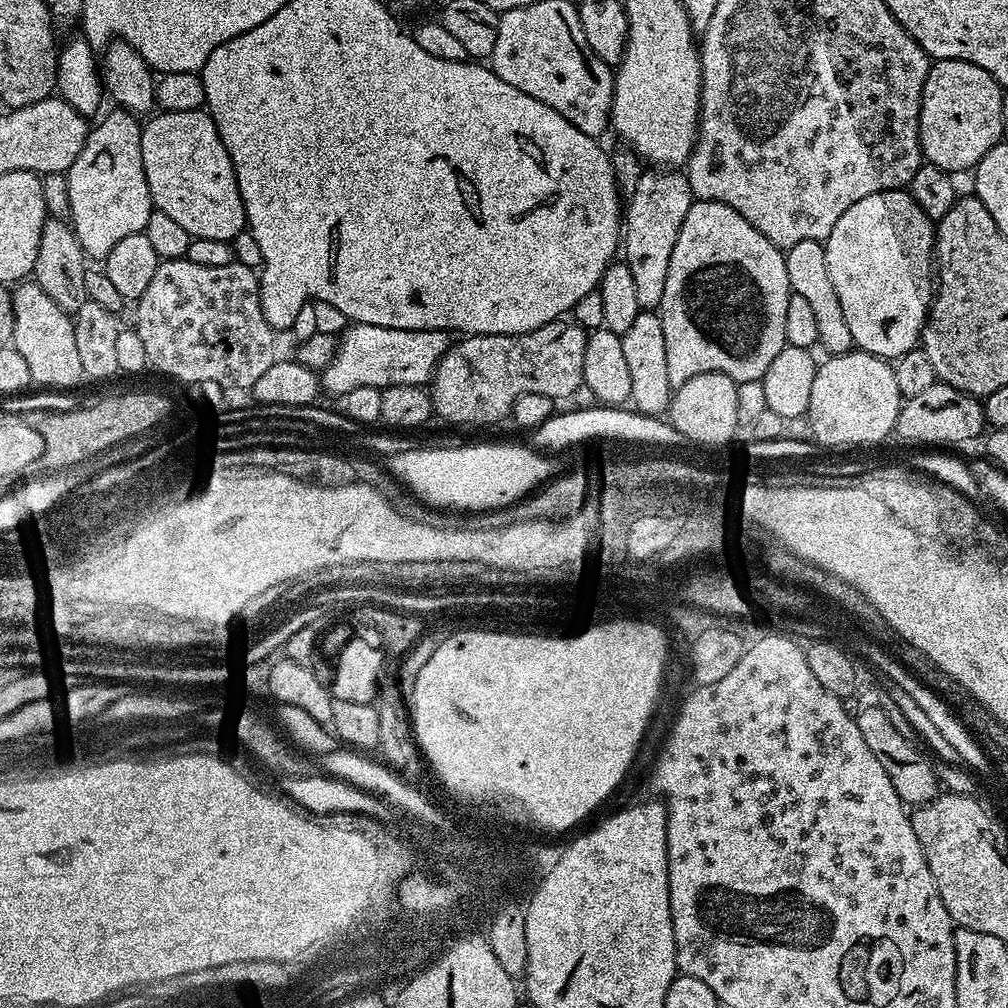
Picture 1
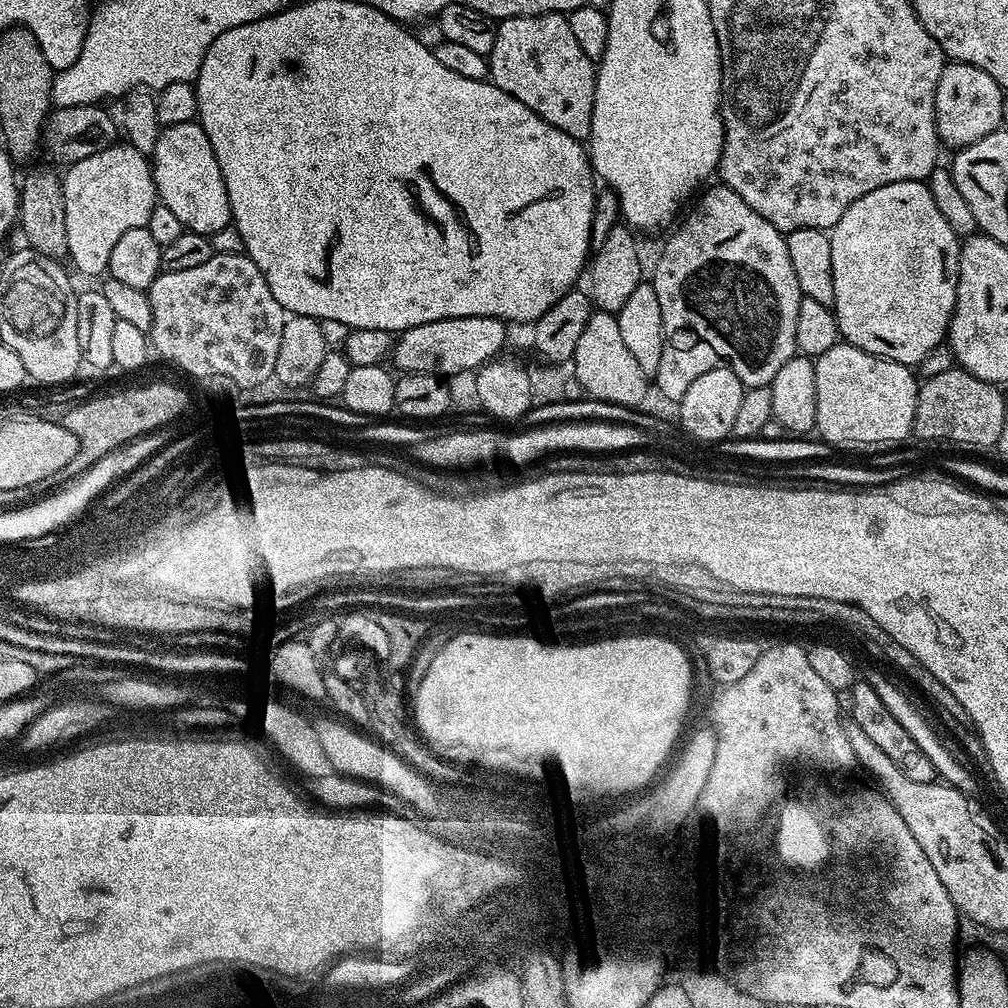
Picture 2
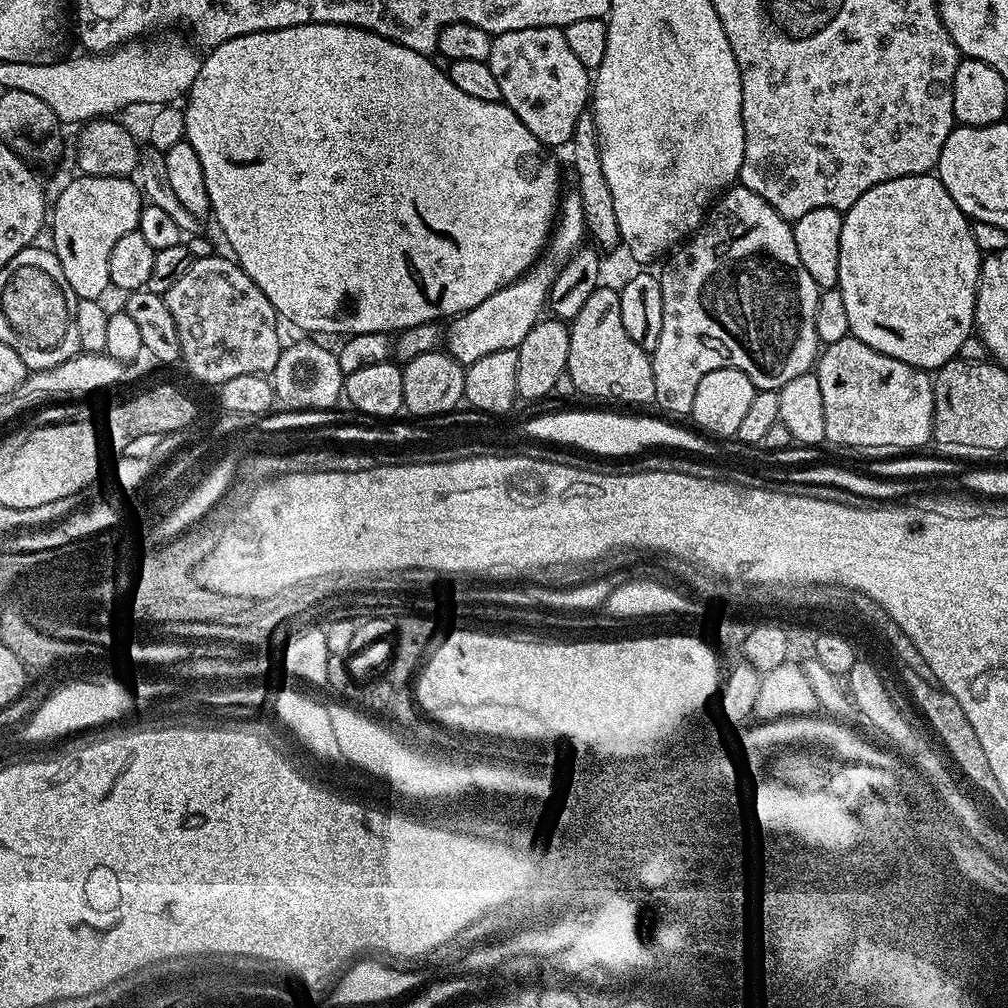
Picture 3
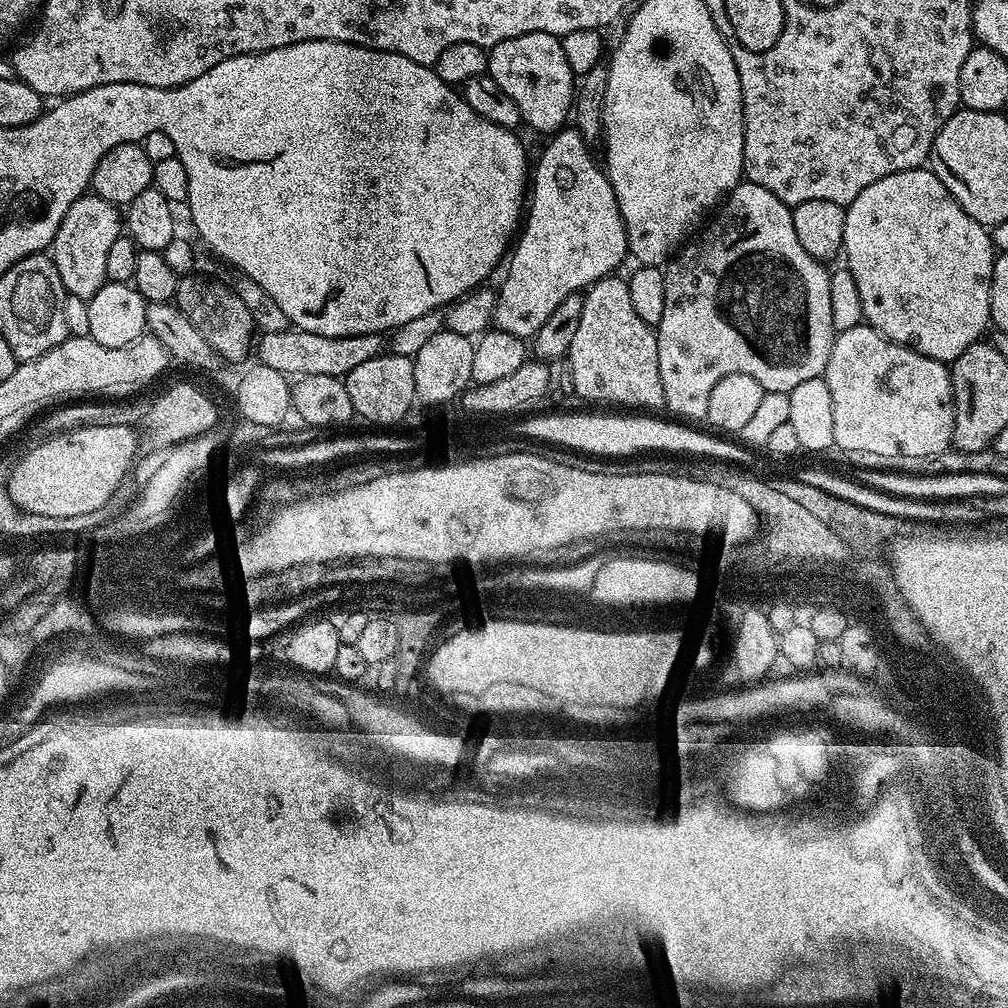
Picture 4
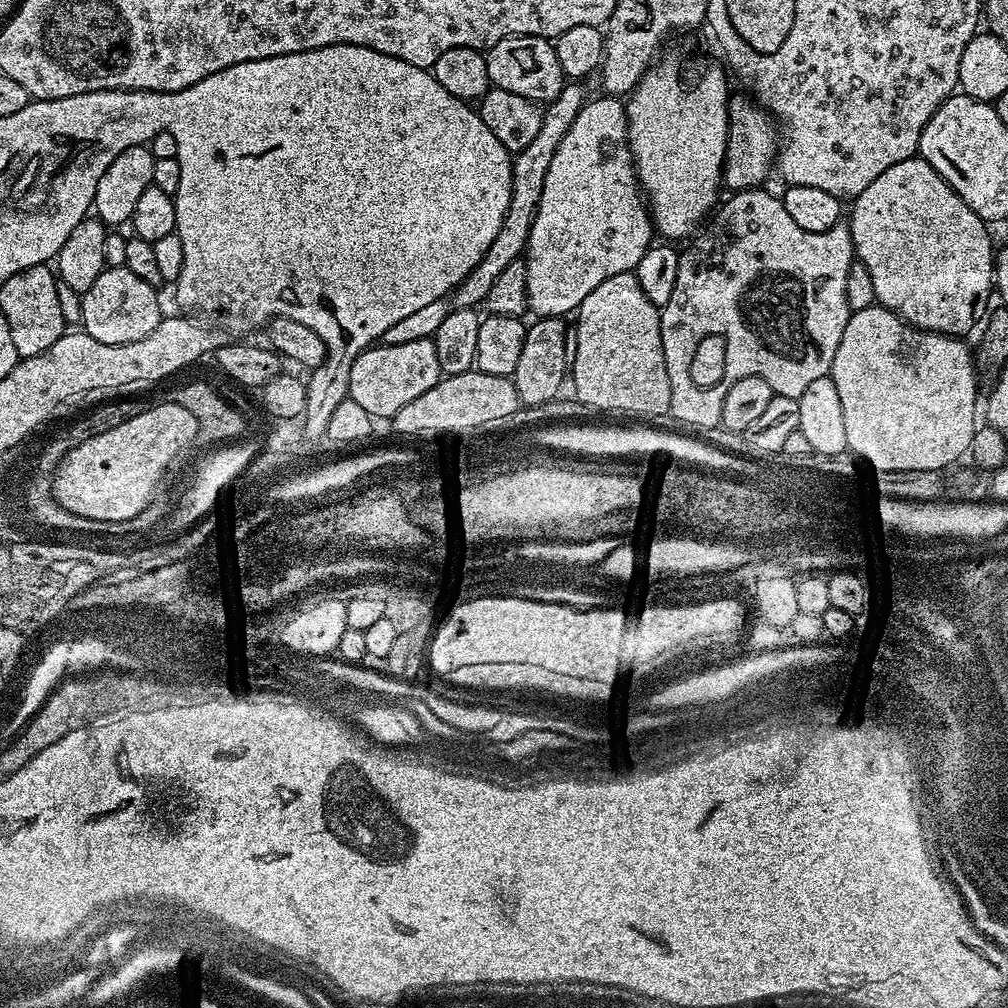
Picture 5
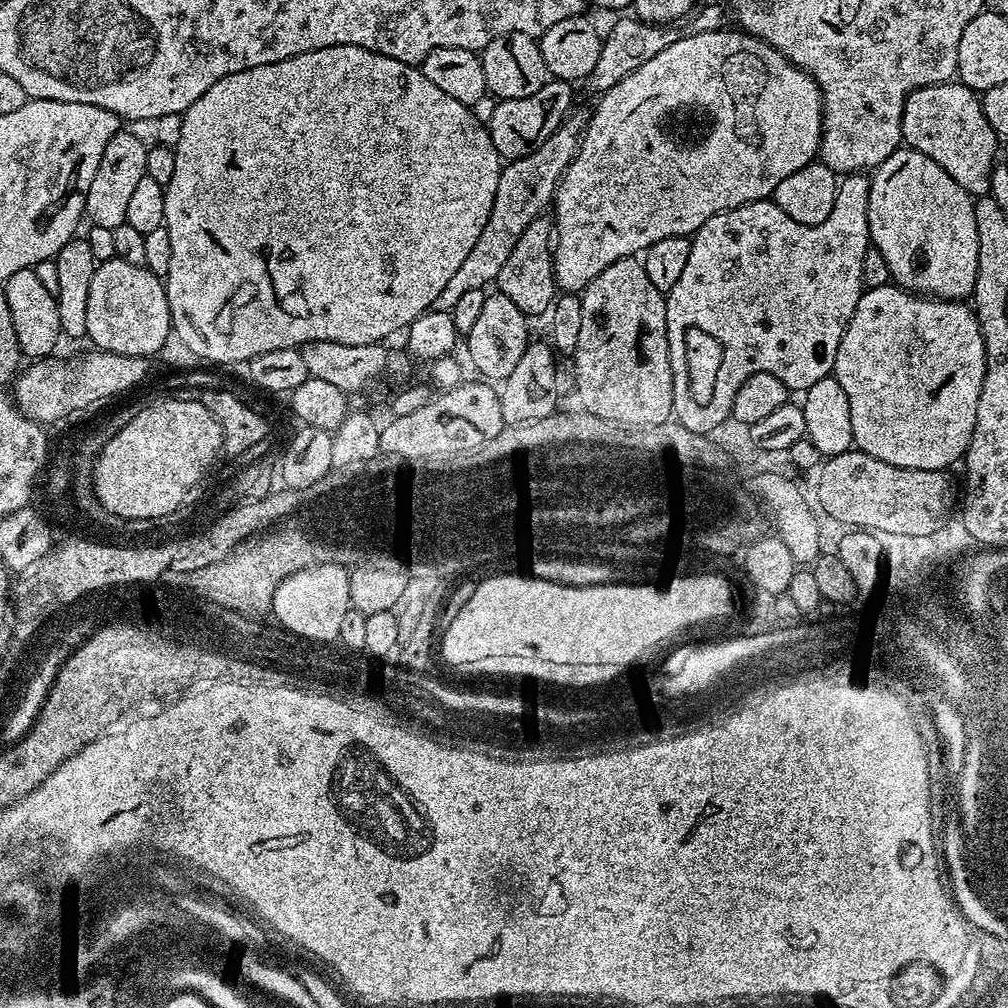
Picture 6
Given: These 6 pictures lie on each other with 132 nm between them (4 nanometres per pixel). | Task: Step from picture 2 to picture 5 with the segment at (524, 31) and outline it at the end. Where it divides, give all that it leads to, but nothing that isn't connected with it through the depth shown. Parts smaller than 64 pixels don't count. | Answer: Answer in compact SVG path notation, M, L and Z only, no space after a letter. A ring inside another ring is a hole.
M507 36L492 48L487 49L488 78L495 87L510 90L510 94L522 94L537 102L549 102L559 96L566 77L558 66L555 43L542 36Z

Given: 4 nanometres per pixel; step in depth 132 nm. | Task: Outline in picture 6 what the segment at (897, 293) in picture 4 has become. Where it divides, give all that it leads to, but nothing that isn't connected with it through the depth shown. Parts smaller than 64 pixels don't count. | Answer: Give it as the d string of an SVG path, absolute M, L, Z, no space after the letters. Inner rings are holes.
M901 146L894 154L890 154L890 158L886 158L886 162L882 162L871 173L870 198L868 199L868 239L871 247L878 249L882 254L882 258L886 260L886 266L890 266L892 283L896 287L937 300L960 302L971 297L974 282L978 278L978 226L974 226L974 200L968 191L958 186L958 182L954 182L954 178L950 178L950 174L946 174L946 170L942 170L942 166L938 166L938 162L926 158L926 154L907 146Z

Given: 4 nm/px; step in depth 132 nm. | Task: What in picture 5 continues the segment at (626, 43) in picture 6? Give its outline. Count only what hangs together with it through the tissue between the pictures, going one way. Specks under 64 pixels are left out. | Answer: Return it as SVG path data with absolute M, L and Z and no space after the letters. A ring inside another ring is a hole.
M578 82L565 83L558 98L549 101L544 108L544 117L538 135L530 142L530 146L526 146L526 150L513 155L512 193L510 206L506 206L506 218L502 218L502 230L498 230L498 238L490 242L490 250L486 250L482 262L478 262L478 266L474 266L468 277L454 289L455 307L479 309L484 303L486 294L490 294L490 286L494 286L494 281L502 275L502 270L506 270L510 262L519 260L525 255L534 218L538 218L538 202L542 202L542 186L546 186L546 169L550 167L550 162L554 159L554 153L562 143L566 130L570 130L570 125L574 123L574 118L578 116L579 110L586 102L582 87L584 86Z

